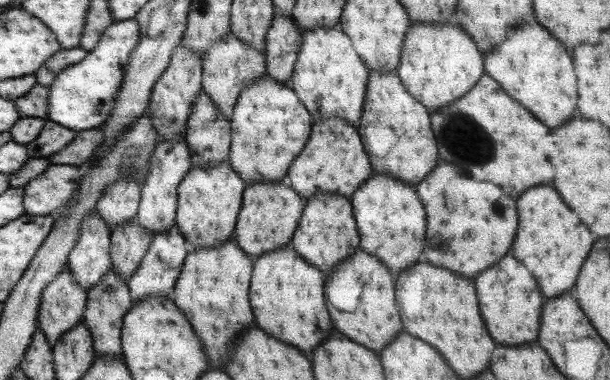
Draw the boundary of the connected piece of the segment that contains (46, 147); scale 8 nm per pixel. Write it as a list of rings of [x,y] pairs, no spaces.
[[[46,120],[36,139],[24,145],[26,154],[28,154],[28,158],[46,159],[66,146],[66,143],[70,143],[74,138],[74,133],[75,131],[58,126],[52,120]]]

